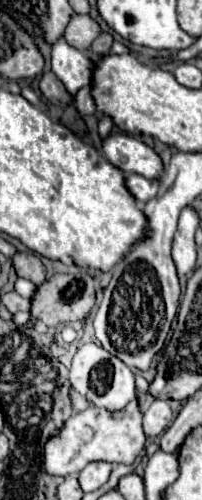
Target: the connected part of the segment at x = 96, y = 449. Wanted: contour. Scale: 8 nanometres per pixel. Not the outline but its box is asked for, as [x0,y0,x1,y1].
[45,401,145,477]

